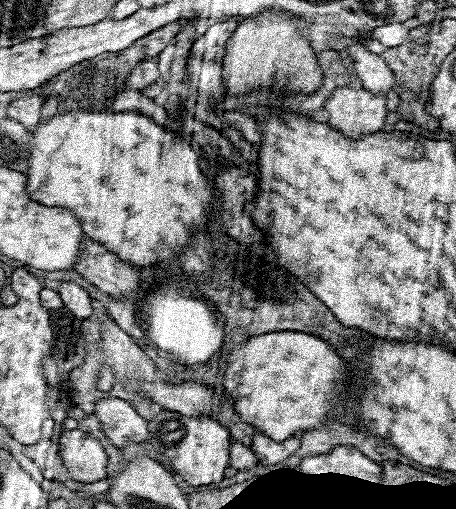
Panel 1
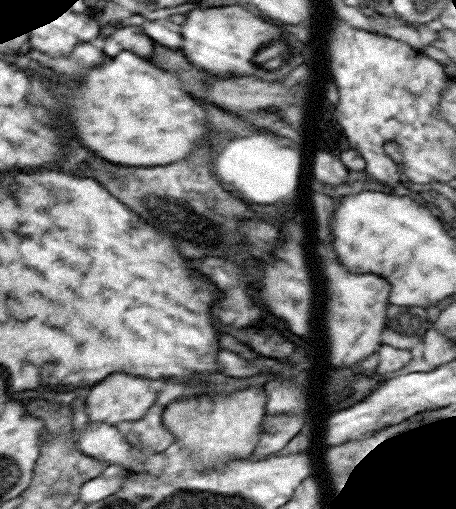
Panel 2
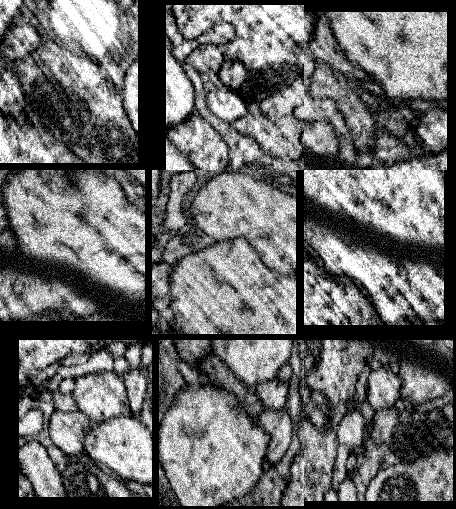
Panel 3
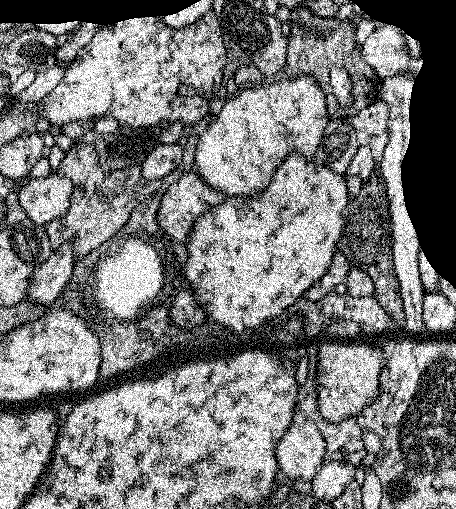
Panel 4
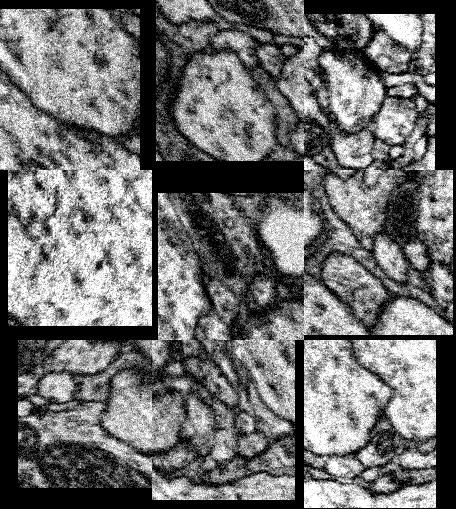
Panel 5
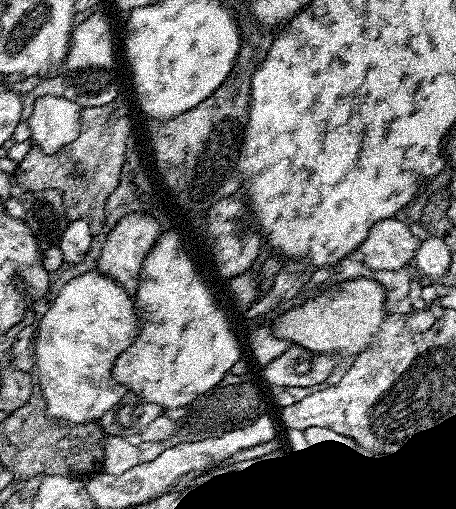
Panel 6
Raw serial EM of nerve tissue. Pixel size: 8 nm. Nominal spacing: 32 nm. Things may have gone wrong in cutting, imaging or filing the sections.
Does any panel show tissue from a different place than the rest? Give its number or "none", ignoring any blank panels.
none

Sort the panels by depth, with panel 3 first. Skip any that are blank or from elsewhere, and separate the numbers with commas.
3, 5, 1, 2, 4, 6

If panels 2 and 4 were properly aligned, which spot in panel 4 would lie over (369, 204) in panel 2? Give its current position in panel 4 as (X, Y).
(215, 140)

